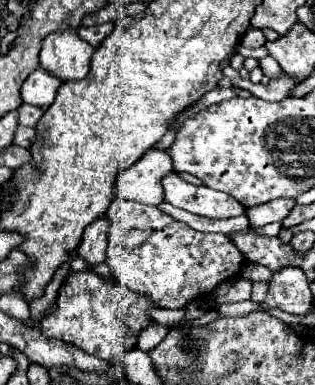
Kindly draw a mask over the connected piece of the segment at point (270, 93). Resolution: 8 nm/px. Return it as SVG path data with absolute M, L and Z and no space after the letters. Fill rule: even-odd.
M283 71L283 73L279 73L275 79L271 79L267 85L263 85L263 83L253 85L251 81L245 81L245 79L227 79L225 85L237 85L237 87L249 89L255 97L265 99L265 101L281 101L281 99L285 99L299 83L293 79L293 75L289 75L289 73Z

